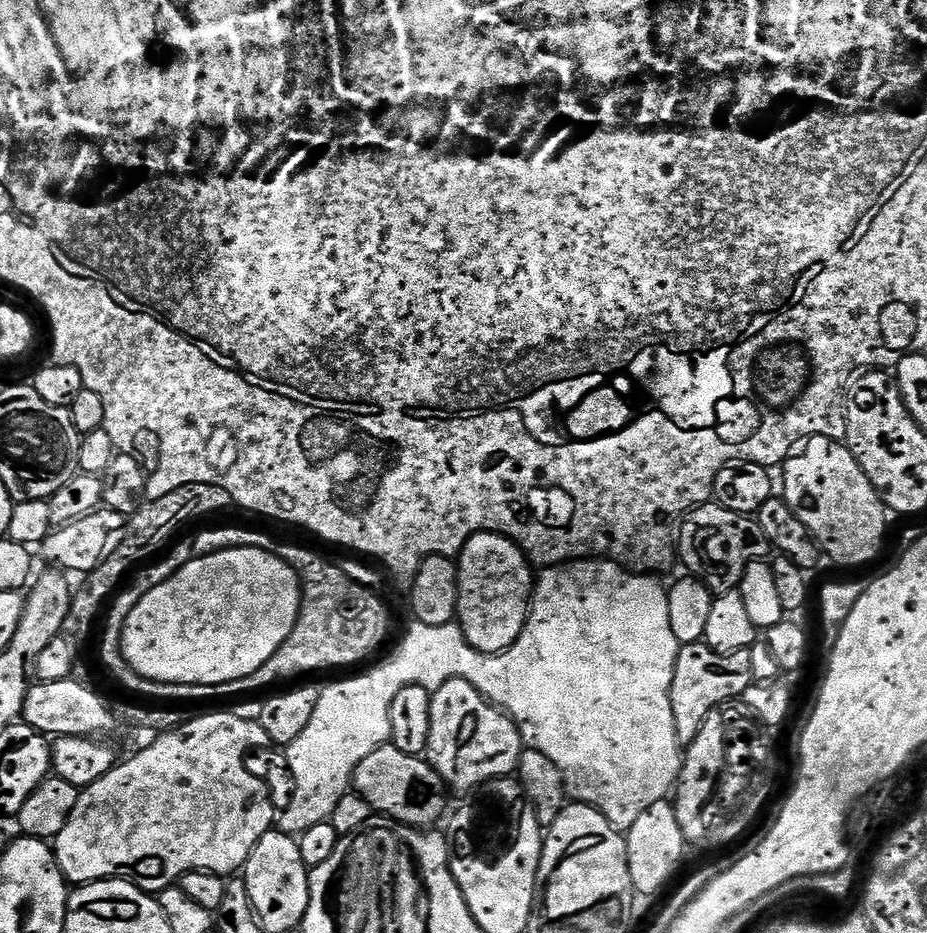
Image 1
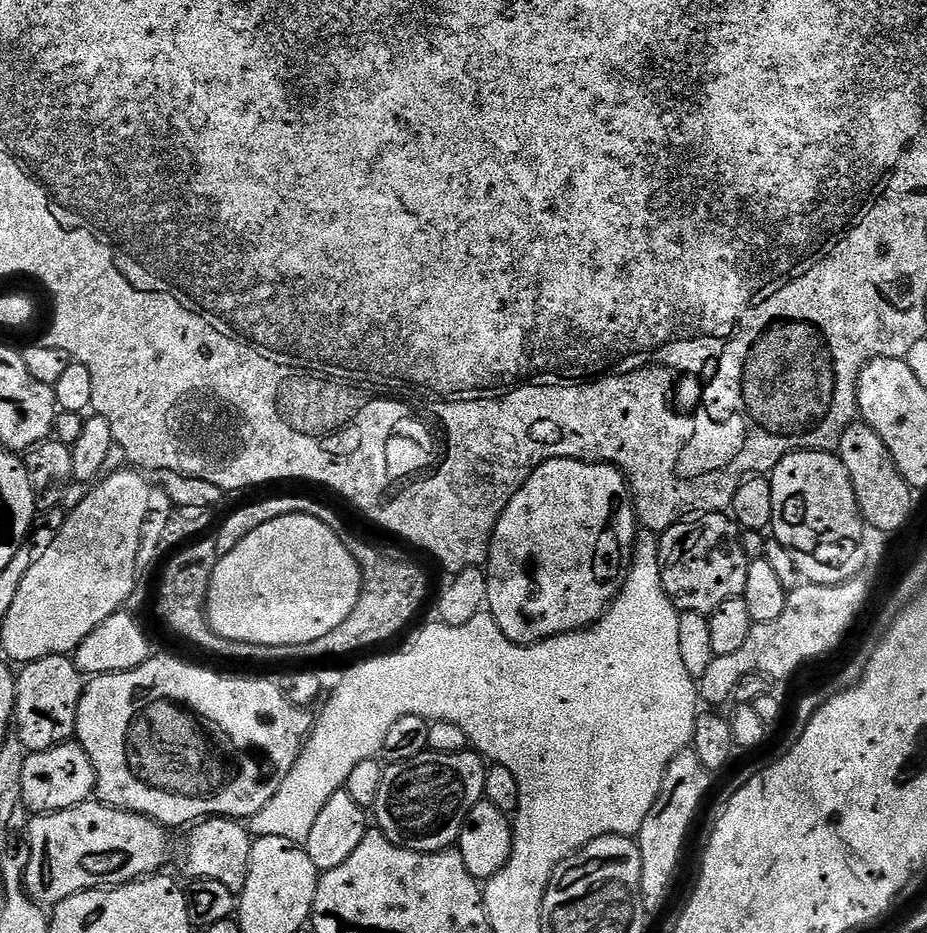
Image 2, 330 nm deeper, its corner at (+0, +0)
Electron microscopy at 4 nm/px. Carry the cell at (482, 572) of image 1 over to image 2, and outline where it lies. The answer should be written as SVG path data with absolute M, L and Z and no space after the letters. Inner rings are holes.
M548 460L542 466L533 468L530 478L514 494L514 498L506 506L506 510L498 518L496 529L492 535L492 545L488 547L486 575L488 577L487 611L492 613L494 622L506 634L508 640L515 644L536 644L540 640L548 640L552 636L561 636L567 632L577 632L579 628L590 628L605 612L609 604L616 599L620 587L628 577L628 569L632 567L632 553L638 539L638 521L636 506L632 499L632 490L628 479L615 464L594 464L587 460Z

